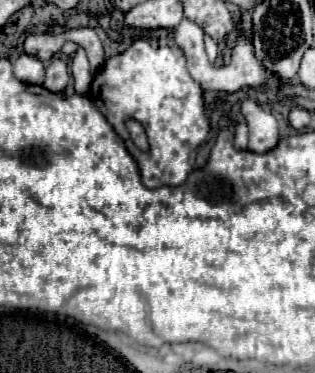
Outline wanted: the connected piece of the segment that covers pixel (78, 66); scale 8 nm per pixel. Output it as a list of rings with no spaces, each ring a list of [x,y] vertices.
[[[79,48],[75,58],[73,58],[73,66],[71,66],[71,72],[73,72],[73,78],[75,78],[75,92],[77,94],[85,94],[89,90],[89,84],[93,80],[93,74],[89,70],[89,60],[85,56],[85,50]]]

